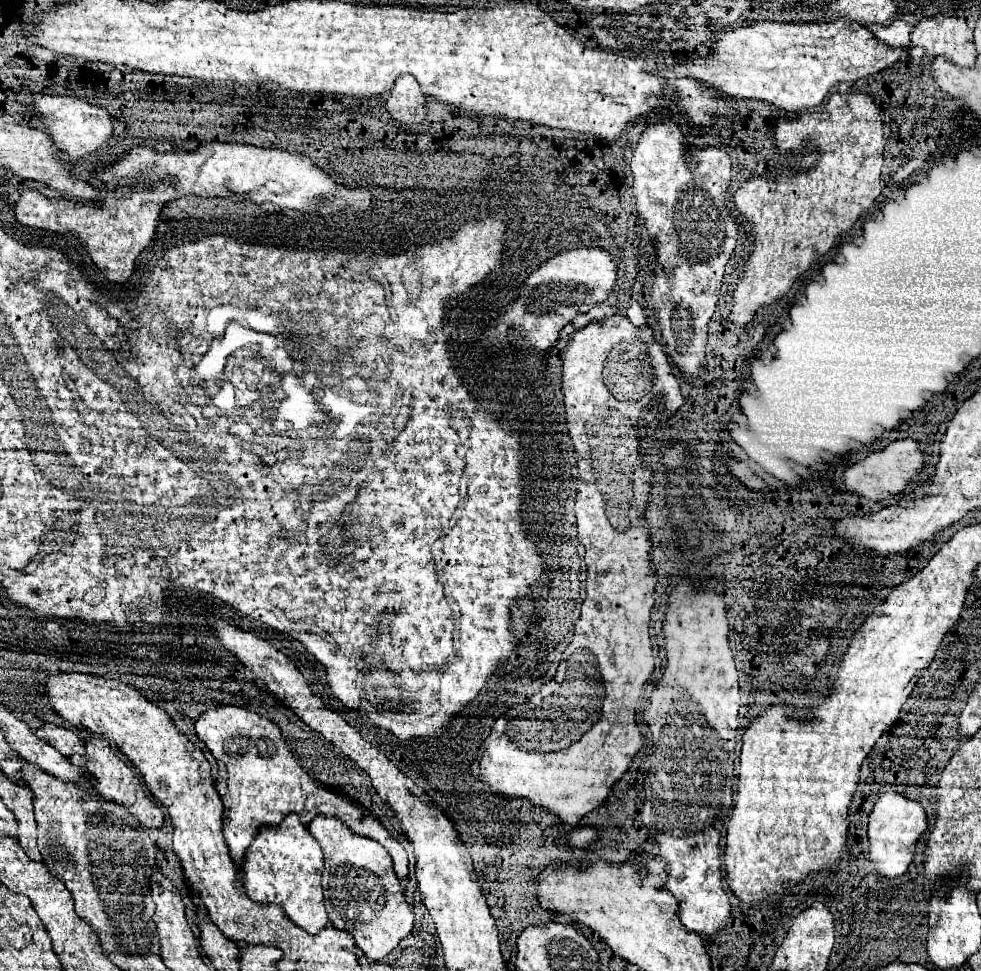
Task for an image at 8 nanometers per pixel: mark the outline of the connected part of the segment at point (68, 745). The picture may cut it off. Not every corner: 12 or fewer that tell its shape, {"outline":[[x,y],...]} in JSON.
{"outline":[[45,724],[35,732],[63,756],[83,754],[83,742],[69,728]]}

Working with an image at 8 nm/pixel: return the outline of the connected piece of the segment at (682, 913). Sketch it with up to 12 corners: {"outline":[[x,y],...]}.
{"outline":[[649,830],[667,862],[667,890],[690,932],[731,916],[723,830]]}

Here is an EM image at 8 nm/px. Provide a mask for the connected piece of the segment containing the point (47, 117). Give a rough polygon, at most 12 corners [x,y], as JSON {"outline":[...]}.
{"outline":[[19,92],[55,148],[97,152],[115,120],[79,98]]}

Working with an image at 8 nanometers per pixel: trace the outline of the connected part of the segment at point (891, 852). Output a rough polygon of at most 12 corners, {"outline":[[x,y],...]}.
{"outline":[[894,791],[869,814],[881,876],[907,872],[927,830],[925,808]]}

